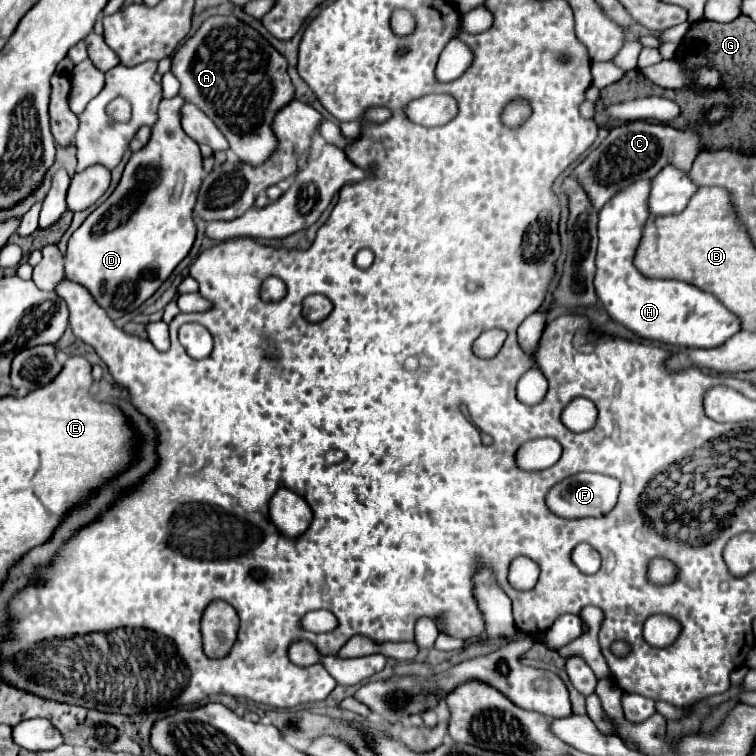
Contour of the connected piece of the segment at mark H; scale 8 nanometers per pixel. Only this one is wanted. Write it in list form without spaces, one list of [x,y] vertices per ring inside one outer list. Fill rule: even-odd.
[[[650,181],[634,183],[634,187],[626,187],[626,191],[620,191],[618,195],[614,195],[614,199],[610,199],[610,203],[606,203],[598,213],[600,243],[598,243],[598,255],[596,255],[594,287],[596,287],[596,295],[600,299],[600,305],[614,321],[622,323],[624,327],[628,327],[642,339],[660,341],[660,343],[668,343],[668,345],[676,345],[676,347],[702,347],[702,349],[718,347],[728,337],[732,337],[734,333],[740,331],[740,321],[736,319],[736,315],[732,315],[710,293],[704,293],[704,291],[696,289],[694,285],[688,285],[682,281],[648,279],[642,273],[638,273],[638,269],[632,263],[634,251],[636,251],[640,235],[642,235],[642,225],[648,219],[648,211],[646,211],[648,193],[650,193]]]

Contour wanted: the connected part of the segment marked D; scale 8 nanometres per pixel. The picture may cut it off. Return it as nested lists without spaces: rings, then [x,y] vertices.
[[[180,95],[160,101],[158,119],[152,125],[152,137],[148,145],[132,153],[114,193],[86,217],[86,221],[72,233],[68,241],[64,269],[66,279],[76,281],[92,291],[94,299],[100,307],[104,307],[110,319],[120,319],[150,299],[170,277],[176,265],[188,255],[194,243],[196,223],[192,211],[202,185],[202,155],[198,143],[190,139],[180,125],[180,111],[184,103],[186,99]]]

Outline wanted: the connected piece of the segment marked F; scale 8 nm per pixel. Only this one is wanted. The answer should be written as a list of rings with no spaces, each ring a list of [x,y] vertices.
[[[576,473],[550,489],[548,507],[566,519],[600,517],[608,513],[618,499],[620,481],[600,473]]]

